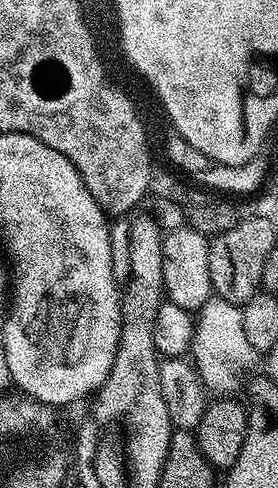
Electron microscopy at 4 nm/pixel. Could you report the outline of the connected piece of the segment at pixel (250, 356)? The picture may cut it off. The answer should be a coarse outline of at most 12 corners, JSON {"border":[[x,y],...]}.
{"border":[[213,297],[195,320],[190,359],[213,396],[228,397],[258,352],[244,312]]}

